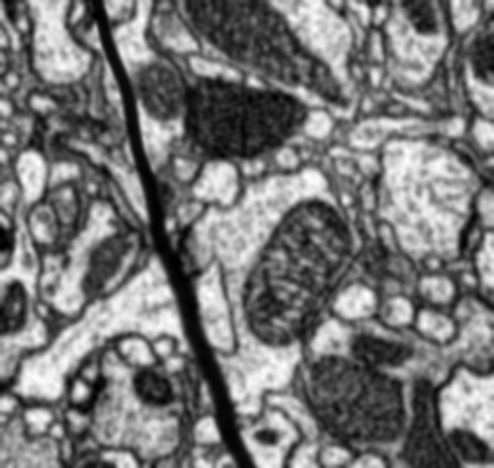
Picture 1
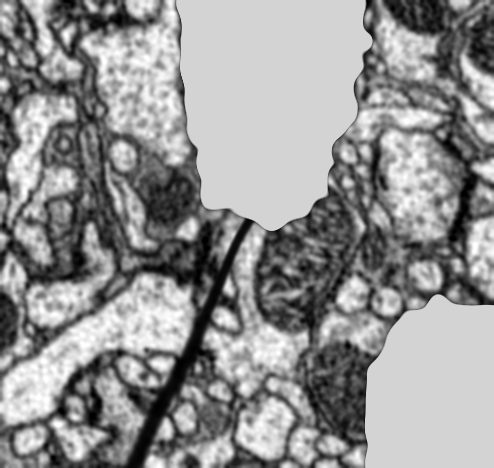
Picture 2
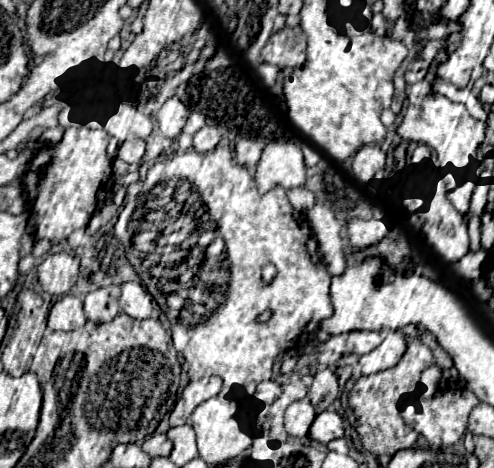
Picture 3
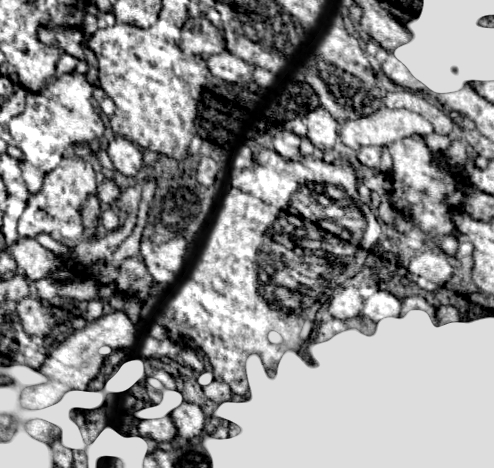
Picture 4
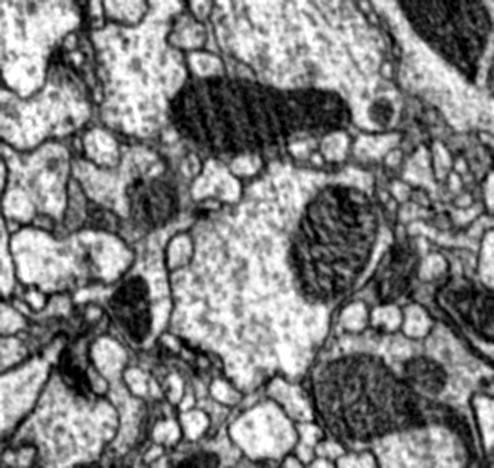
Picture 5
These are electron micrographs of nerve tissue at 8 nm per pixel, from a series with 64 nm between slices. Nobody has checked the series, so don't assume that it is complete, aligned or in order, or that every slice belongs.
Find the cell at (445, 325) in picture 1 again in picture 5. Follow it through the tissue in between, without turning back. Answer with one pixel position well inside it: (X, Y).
(418, 322)

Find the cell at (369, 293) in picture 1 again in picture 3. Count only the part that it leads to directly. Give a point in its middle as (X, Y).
(132, 299)

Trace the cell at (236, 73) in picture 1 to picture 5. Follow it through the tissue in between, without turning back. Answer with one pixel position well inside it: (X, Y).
(206, 65)

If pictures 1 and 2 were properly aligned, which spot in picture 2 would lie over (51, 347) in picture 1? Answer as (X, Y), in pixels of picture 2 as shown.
(39, 360)

